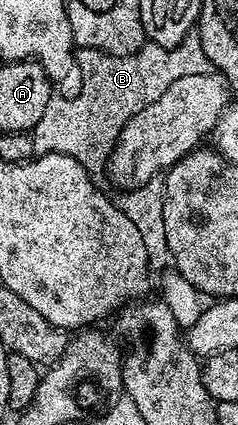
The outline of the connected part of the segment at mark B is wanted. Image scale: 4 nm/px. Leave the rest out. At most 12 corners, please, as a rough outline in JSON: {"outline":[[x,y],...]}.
{"outline":[[91,47],[77,95],[51,98],[35,152],[105,168],[132,116],[206,56]]}

